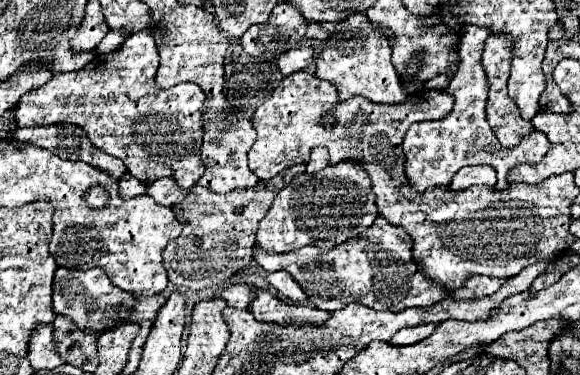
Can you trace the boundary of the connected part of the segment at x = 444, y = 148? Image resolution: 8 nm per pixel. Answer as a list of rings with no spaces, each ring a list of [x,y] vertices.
[[[465,26],[459,46],[459,70],[451,78],[449,86],[445,88],[447,94],[455,98],[453,110],[439,122],[421,122],[417,128],[409,128],[403,138],[403,150],[405,150],[405,174],[413,186],[413,190],[423,192],[427,188],[448,187],[456,172],[463,166],[473,164],[487,164],[495,168],[497,172],[497,184],[495,190],[507,190],[509,188],[509,172],[511,168],[523,164],[523,162],[541,162],[543,156],[549,150],[549,140],[539,130],[531,132],[521,140],[519,146],[507,150],[503,148],[487,118],[485,118],[485,102],[487,102],[487,76],[481,64],[483,44],[489,38],[491,28],[487,26]]]

